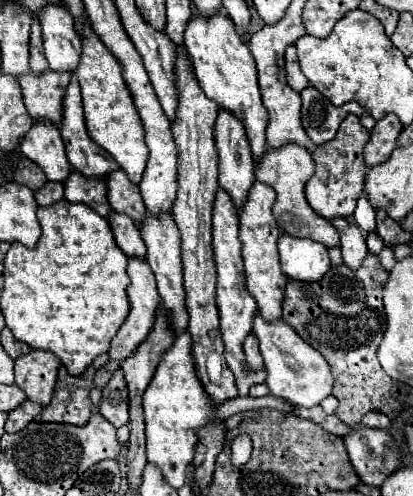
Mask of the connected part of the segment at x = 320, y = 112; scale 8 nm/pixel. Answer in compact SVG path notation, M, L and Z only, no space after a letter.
M312 85L306 87L306 89L302 89L300 97L302 97L302 125L304 125L304 131L308 133L308 137L316 145L322 145L322 143L334 139L334 135L336 135L342 119L348 113L354 113L358 117L364 113L364 109L356 101L344 103L340 107L332 105Z

